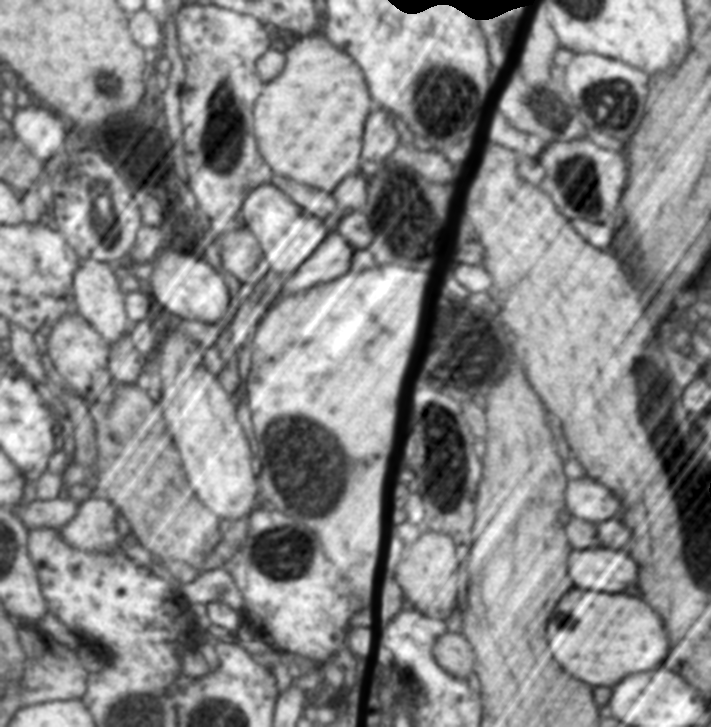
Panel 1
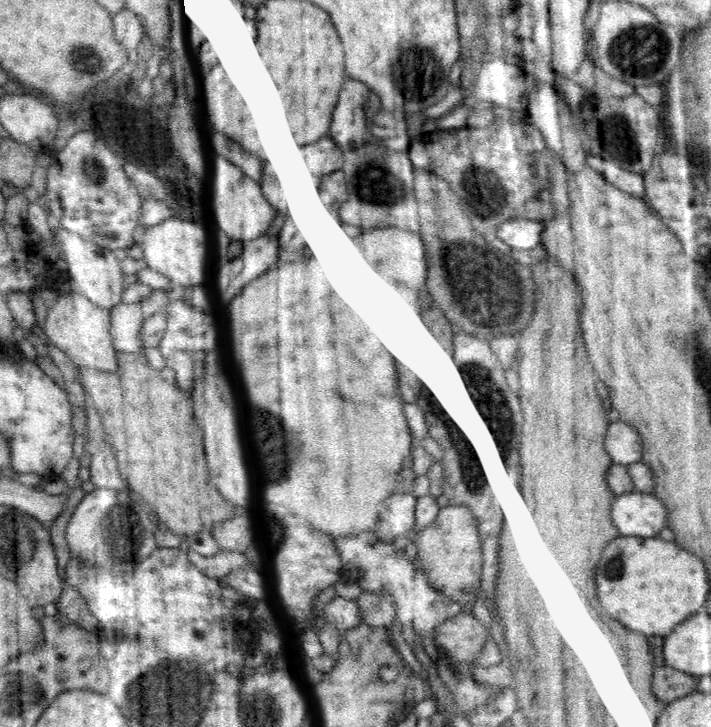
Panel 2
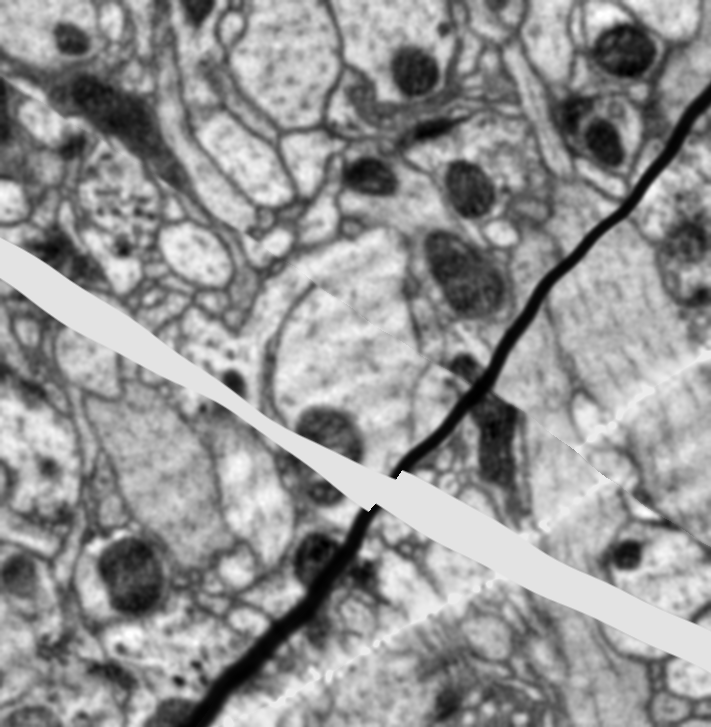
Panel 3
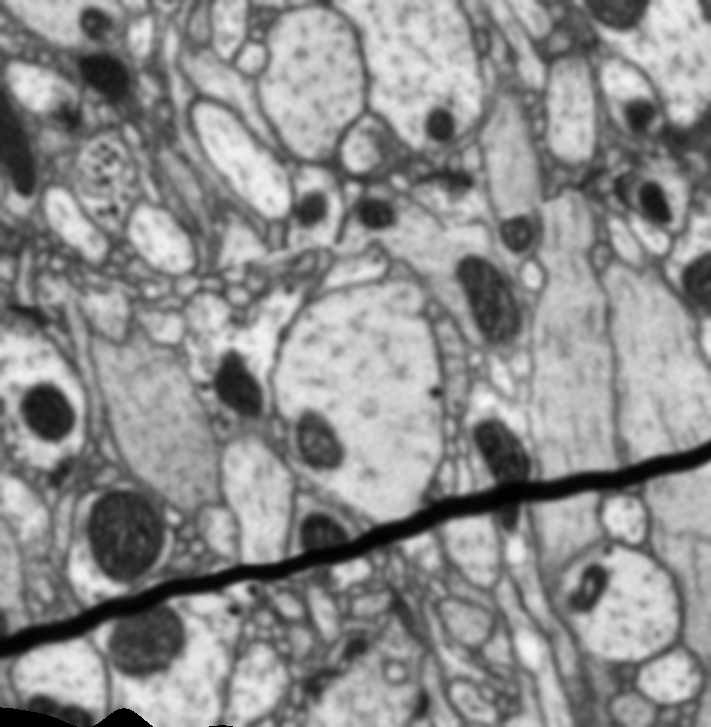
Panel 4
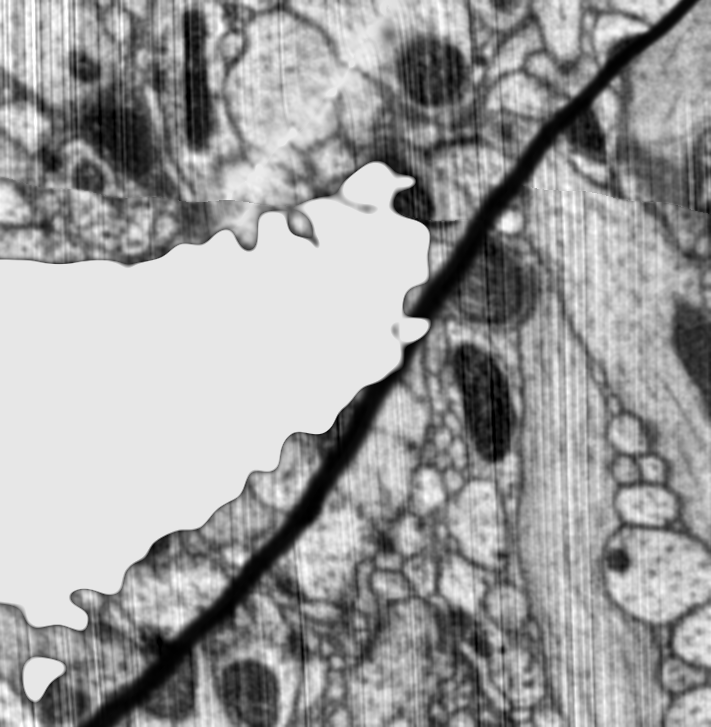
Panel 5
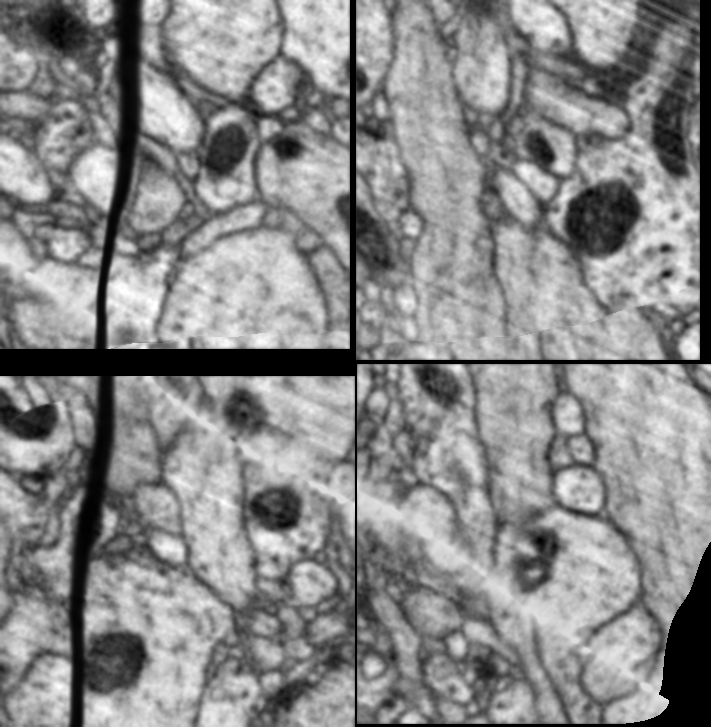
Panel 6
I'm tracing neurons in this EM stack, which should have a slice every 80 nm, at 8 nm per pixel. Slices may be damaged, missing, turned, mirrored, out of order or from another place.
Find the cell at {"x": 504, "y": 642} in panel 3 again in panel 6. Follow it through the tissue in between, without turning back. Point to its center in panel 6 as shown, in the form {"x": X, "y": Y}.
{"x": 431, "y": 614}

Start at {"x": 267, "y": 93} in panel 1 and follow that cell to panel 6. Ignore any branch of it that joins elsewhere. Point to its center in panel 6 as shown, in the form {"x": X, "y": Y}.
{"x": 227, "y": 26}

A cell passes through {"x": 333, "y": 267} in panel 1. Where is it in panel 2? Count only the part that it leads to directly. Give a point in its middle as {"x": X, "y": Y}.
{"x": 196, "y": 344}

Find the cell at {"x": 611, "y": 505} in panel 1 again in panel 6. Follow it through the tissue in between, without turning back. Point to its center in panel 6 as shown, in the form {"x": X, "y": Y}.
{"x": 568, "y": 420}

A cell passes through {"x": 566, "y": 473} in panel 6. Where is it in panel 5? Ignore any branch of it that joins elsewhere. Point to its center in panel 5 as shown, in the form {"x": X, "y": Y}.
{"x": 639, "y": 504}

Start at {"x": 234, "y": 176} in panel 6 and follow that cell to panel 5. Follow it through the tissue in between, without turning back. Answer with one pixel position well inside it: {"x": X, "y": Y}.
{"x": 336, "y": 161}

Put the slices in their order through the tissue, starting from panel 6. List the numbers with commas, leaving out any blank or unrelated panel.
6, 4, 3, 2, 5, 1

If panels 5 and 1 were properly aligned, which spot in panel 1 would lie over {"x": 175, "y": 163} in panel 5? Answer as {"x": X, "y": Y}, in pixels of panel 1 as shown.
{"x": 194, "y": 176}

